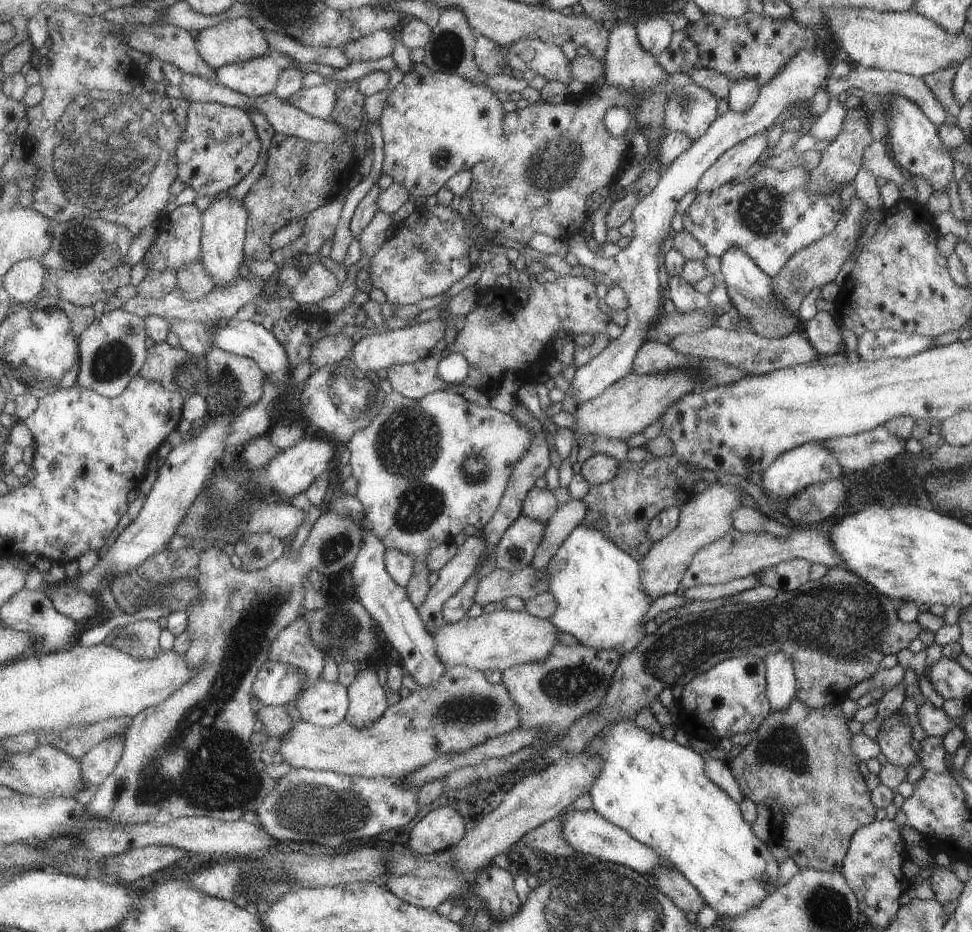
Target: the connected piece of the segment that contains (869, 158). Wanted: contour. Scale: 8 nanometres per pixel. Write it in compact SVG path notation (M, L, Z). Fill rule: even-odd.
M870 140L863 150L861 160L863 167L876 178L892 181L898 189L903 185L909 186L909 178L894 165L884 142Z

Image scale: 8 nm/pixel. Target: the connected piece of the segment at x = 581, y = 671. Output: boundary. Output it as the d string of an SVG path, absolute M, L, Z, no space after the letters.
M584 645L553 646L548 658L511 666L502 671L500 683L508 687L513 702L520 711L519 728L543 730L543 736L531 742L533 748L543 748L557 734L566 734L577 718L592 713L608 693L609 682L616 673L621 652L615 648L601 649Z

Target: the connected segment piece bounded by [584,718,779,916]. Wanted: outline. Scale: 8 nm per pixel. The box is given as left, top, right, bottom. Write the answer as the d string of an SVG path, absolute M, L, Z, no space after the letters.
M621 718L621 720L613 720L607 726L603 726L598 731L598 734L587 744L584 751L589 752L589 756L593 756L593 758L597 758L601 762L601 770L597 772L597 777L593 780L592 789L588 791L589 796L591 796L591 810L597 812L598 816L605 818L613 826L625 830L627 835L631 836L633 840L637 840L640 844L656 851L671 866L675 866L675 870L684 875L688 879L688 882L692 883L692 886L703 896L705 905L713 909L717 913L717 916L721 914L727 914L727 916L743 914L745 910L751 910L753 906L757 906L759 902L764 900L767 894L772 893L779 886L779 882L777 882L777 866L779 864L775 862L775 858L771 856L771 852L767 850L767 846L761 842L761 839L753 834L750 824L744 821L744 817L740 813L740 807L719 786L715 786L711 780L707 780L699 748L695 746L689 748L679 746L673 740L665 740L660 734L650 733L650 731L644 728L637 727L633 718Z

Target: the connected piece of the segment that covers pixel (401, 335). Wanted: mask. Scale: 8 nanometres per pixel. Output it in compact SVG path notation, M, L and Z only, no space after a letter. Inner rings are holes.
M439 319L423 324L413 324L413 326L401 329L391 328L387 332L362 337L356 345L352 346L352 351L347 358L351 359L361 371L377 371L380 368L387 370L389 366L409 364L427 357L435 343L443 336L443 324Z

